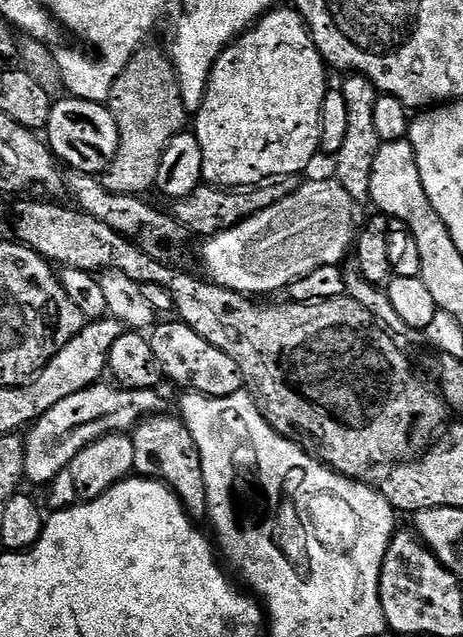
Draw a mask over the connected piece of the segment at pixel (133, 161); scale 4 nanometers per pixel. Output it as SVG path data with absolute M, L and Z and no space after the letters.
M142 46L116 76L106 101L108 109L118 122L120 142L118 154L102 174L104 188L114 194L140 196L153 191L158 182L158 166L162 166L162 154L166 146L179 132L190 124L190 109L184 104L180 79L176 76L169 53L160 48Z

